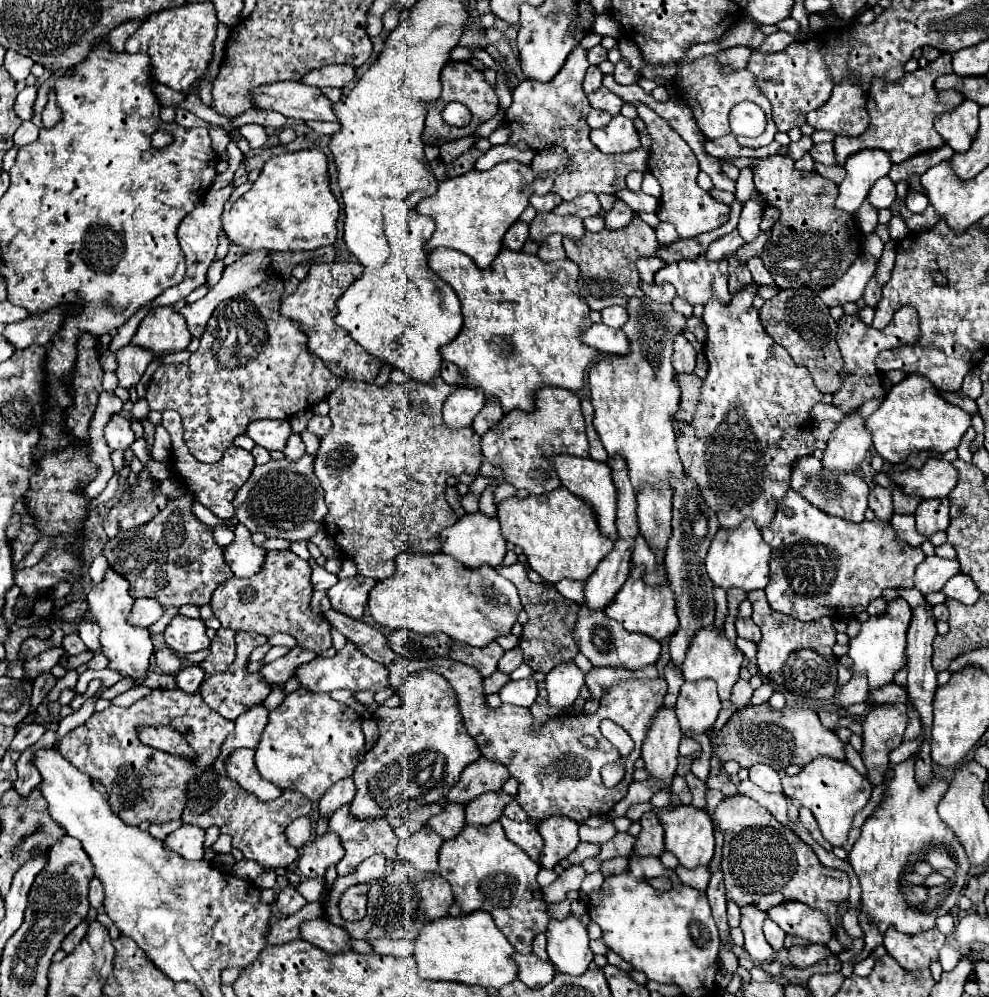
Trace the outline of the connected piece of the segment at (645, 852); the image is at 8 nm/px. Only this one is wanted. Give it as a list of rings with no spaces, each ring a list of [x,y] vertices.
[[[654,811],[644,813],[640,819],[642,831],[634,841],[634,855],[636,857],[660,857],[664,853],[664,831]]]

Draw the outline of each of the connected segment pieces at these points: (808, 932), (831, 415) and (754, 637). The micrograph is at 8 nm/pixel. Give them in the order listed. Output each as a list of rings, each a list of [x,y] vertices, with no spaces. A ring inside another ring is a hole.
[[[784,903],[768,911],[768,917],[778,923],[788,935],[806,939],[810,943],[826,945],[834,933],[824,913],[810,909],[804,903]]]
[[[816,403],[814,407],[812,407],[812,413],[810,413],[810,417],[814,419],[814,421],[822,421],[822,419],[832,419],[832,421],[842,421],[844,419],[844,413],[842,411],[838,411],[834,405],[826,405],[826,403]]]
[[[737,617],[735,628],[738,637],[750,639],[750,641],[754,641],[754,643],[758,643],[758,641],[760,641],[760,637],[762,637],[762,635],[760,635],[760,629],[756,627],[756,623],[754,623],[752,618]]]

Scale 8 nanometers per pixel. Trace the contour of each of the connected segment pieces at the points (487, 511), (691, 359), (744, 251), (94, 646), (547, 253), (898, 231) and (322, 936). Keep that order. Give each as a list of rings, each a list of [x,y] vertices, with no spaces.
[[[490,483],[484,493],[480,495],[480,513],[484,513],[486,517],[496,517],[496,505],[494,505],[494,499],[492,499],[492,493],[496,489],[496,483]]]
[[[676,335],[672,365],[674,365],[676,373],[692,373],[692,371],[694,371],[696,351],[694,351],[694,347],[686,341],[684,335]]]
[[[768,231],[768,233],[760,233],[760,235],[756,237],[756,241],[742,245],[742,247],[736,251],[736,259],[738,259],[738,261],[744,265],[744,263],[748,263],[748,259],[750,259],[750,257],[760,255],[760,253],[762,253],[764,243],[768,241],[768,237],[770,237],[770,231]]]
[[[82,619],[82,621],[78,623],[78,635],[80,635],[80,639],[84,641],[84,645],[88,647],[88,651],[92,651],[92,653],[100,651],[98,633],[100,633],[100,629],[98,629],[98,625],[96,625],[92,619]]]
[[[560,235],[548,237],[548,239],[540,245],[538,257],[540,257],[542,261],[546,261],[546,263],[566,259],[566,253],[564,253],[564,247],[562,247],[562,237],[560,237]]]
[[[899,215],[893,216],[888,224],[890,237],[894,241],[900,241],[910,234],[909,229]]]
[[[326,919],[306,921],[300,927],[300,937],[332,955],[342,953],[342,951],[352,951],[352,945],[350,945],[352,939],[348,937],[348,933],[344,933],[344,929],[332,925]]]

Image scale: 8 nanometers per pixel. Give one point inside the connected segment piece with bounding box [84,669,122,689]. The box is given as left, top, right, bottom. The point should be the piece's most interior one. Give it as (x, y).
(109, 676)

